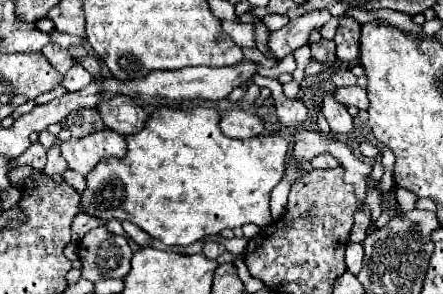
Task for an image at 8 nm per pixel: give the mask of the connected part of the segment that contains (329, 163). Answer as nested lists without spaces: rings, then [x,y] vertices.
[[[321,154],[321,156],[315,156],[313,160],[311,160],[311,164],[313,164],[313,168],[335,168],[335,166],[339,166],[339,162],[331,156],[331,154]]]

